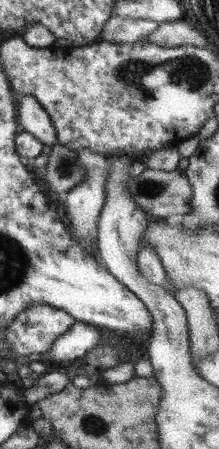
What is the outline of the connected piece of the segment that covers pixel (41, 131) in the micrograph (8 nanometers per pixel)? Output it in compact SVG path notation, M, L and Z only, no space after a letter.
M19 95L17 117L21 122L19 128L33 135L43 145L53 146L57 143L56 130L47 111L33 96Z

